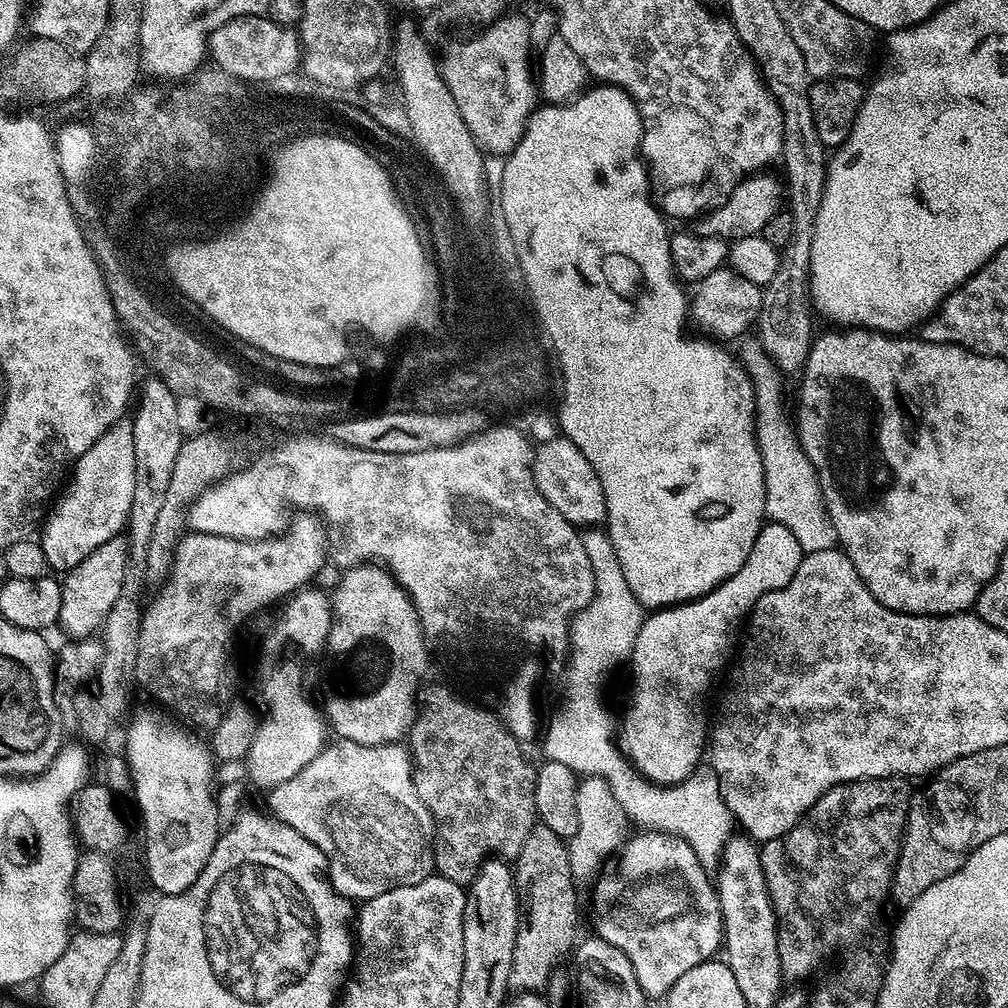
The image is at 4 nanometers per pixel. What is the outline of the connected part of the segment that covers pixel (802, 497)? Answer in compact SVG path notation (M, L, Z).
M770 371L765 376L756 376L756 441L760 444L762 466L764 467L764 481L766 482L766 506L764 507L767 519L774 524L786 526L794 538L804 547L805 553L818 550L830 550L837 547L836 531L824 509L824 496L820 493L820 479L810 462L810 458L800 447L795 429L784 414L780 402L779 377Z

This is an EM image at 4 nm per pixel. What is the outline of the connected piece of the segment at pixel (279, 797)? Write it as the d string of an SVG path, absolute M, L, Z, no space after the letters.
M352 739L329 743L290 782L267 793L268 808L281 824L293 828L324 852L326 872L336 894L363 902L402 886L417 885L435 871L435 820L413 784L411 757L399 743L362 744Z

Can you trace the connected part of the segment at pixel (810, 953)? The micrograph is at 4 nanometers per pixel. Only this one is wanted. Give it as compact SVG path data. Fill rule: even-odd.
M883 776L877 780L855 780L849 784L834 786L808 811L794 827L779 840L765 843L760 848L760 861L762 862L762 874L766 878L768 893L772 899L772 909L776 912L778 934L778 958L780 970L785 977L808 976L831 952L847 946L851 940L856 940L872 924L872 919L880 912L880 903L887 901L892 887L892 870L896 866L896 859L900 853L900 842L904 838L904 824L908 821L908 792L909 781L902 776Z

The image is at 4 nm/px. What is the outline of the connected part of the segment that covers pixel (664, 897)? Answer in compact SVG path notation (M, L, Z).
M640 830L636 837L629 839L621 847L618 853L620 861L616 864L616 869L609 876L600 876L596 880L596 885L592 888L592 928L591 931L600 939L610 942L610 946L616 946L630 958L630 966L634 966L634 974L638 978L638 986L644 991L645 997L660 996L667 997L668 991L686 974L686 970L694 970L702 962L713 959L721 951L722 941L724 938L724 919L722 910L718 902L718 894L713 877L709 869L694 854L694 850L680 836L672 836L669 832L657 832L655 830Z

